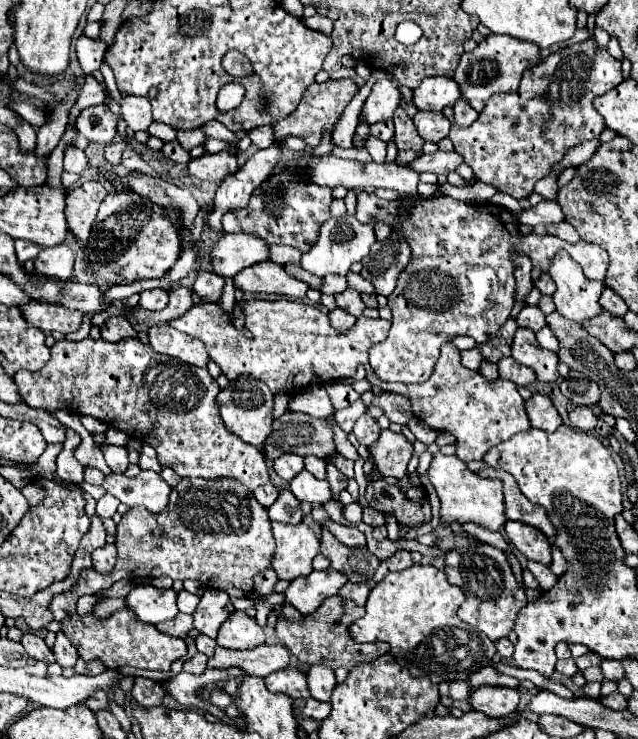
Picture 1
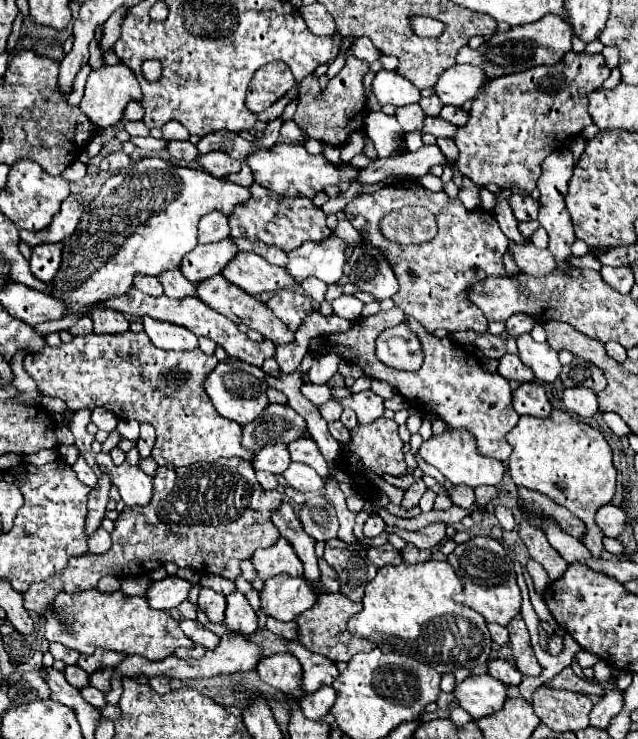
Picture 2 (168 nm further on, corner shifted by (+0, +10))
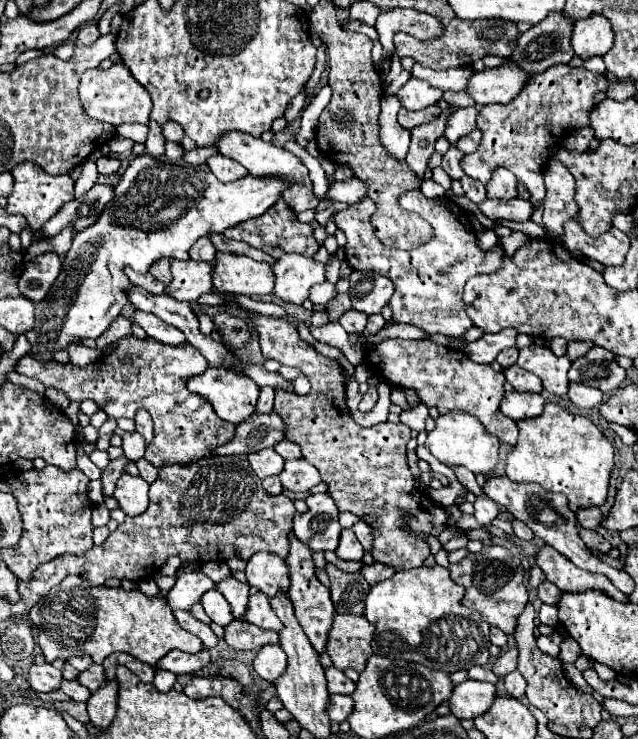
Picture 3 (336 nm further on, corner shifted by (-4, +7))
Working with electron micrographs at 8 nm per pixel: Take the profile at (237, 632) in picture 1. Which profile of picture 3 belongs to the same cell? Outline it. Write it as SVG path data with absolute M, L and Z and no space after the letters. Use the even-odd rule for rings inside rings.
M226 577L224 581L220 581L216 585L216 589L226 597L226 601L230 603L232 607L232 613L236 619L240 619L246 611L246 605L248 605L248 583L242 583L242 581L236 581L234 577Z

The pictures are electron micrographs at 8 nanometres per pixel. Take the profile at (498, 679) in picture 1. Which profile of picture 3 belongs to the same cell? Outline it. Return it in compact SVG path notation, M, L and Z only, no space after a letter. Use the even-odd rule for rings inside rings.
M512 671L504 677L504 687L508 691L510 697L514 699L520 699L524 695L524 689L526 689L526 681L522 679L522 675L518 671Z

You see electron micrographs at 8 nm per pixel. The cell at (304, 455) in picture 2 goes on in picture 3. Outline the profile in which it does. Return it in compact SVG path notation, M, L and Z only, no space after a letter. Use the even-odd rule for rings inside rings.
M284 439L282 443L276 443L274 445L274 451L278 455L282 455L282 459L300 459L302 453L300 453L300 447L288 439Z

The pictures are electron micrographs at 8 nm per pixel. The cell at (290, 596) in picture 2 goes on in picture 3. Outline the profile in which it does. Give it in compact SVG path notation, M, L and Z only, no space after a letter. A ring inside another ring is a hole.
M256 593L250 597L250 603L246 607L246 615L242 615L242 621L256 625L260 629L270 629L270 631L280 631L282 623L278 617L274 617L274 611L270 607L270 597Z

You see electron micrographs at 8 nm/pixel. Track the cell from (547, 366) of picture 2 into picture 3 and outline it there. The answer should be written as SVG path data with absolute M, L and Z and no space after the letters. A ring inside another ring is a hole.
M530 345L520 349L518 365L526 371L536 373L548 393L558 397L564 397L568 393L568 369L572 365L568 357L556 357L544 345Z

